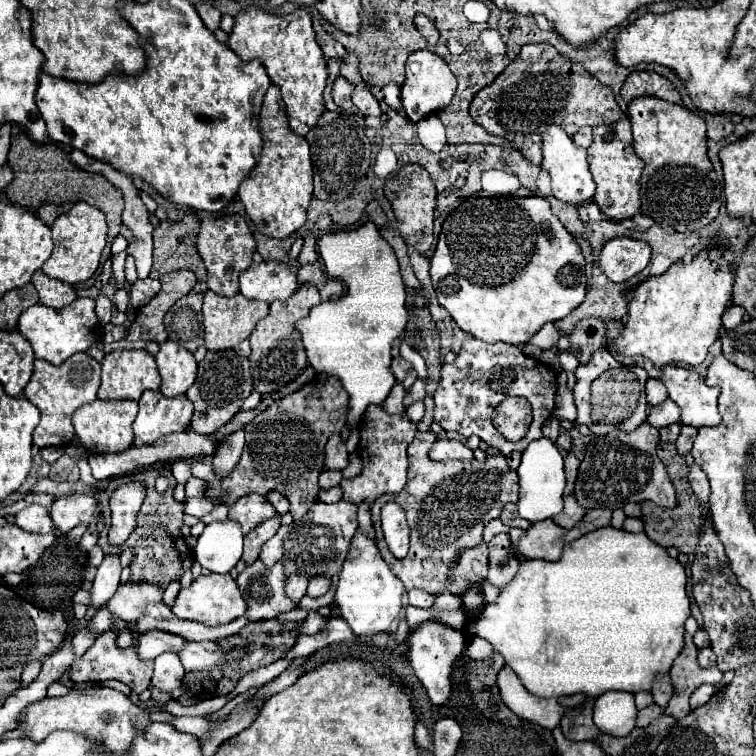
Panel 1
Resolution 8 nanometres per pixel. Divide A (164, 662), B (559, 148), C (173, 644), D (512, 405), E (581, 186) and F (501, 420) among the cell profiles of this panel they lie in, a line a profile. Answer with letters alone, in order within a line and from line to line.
A
B E
C
D F

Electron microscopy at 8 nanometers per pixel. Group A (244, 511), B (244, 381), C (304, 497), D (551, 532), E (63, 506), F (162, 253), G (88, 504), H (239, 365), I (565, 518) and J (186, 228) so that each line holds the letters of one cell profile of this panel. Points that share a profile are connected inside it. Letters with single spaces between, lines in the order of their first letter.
A
B H
C
D
E G
F J
I

